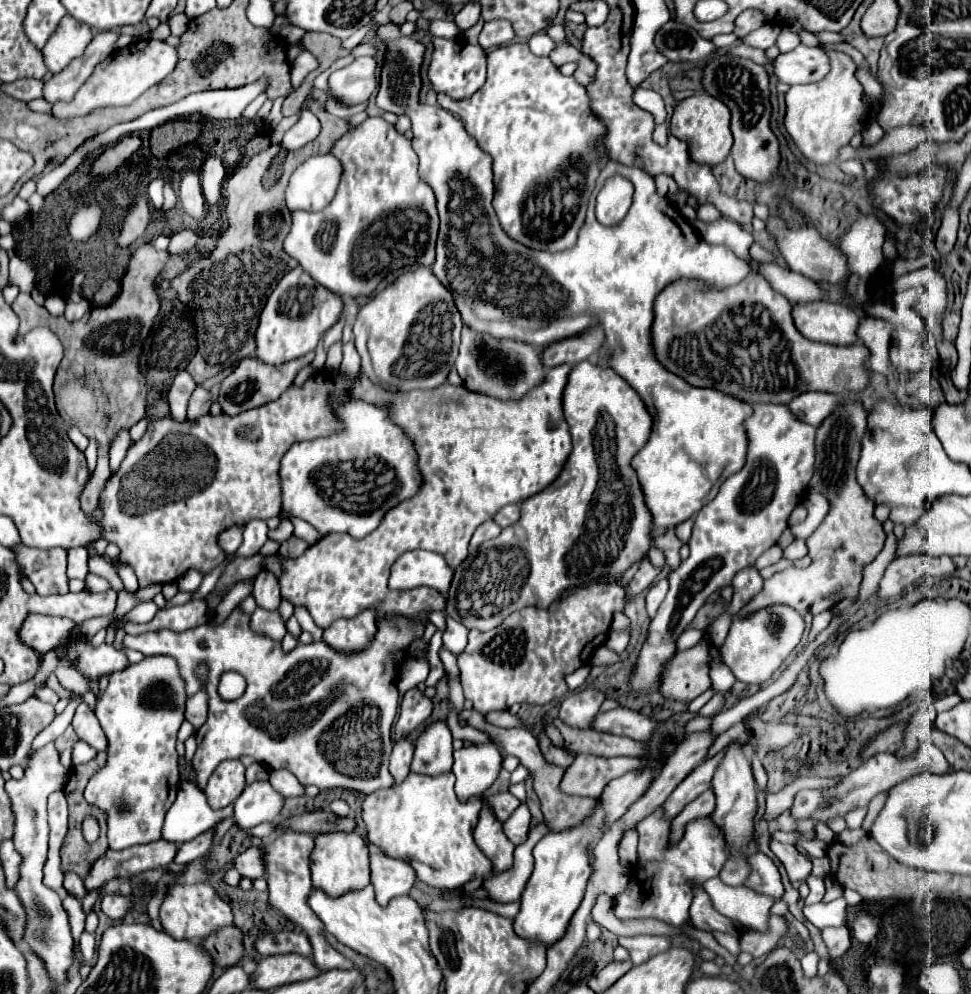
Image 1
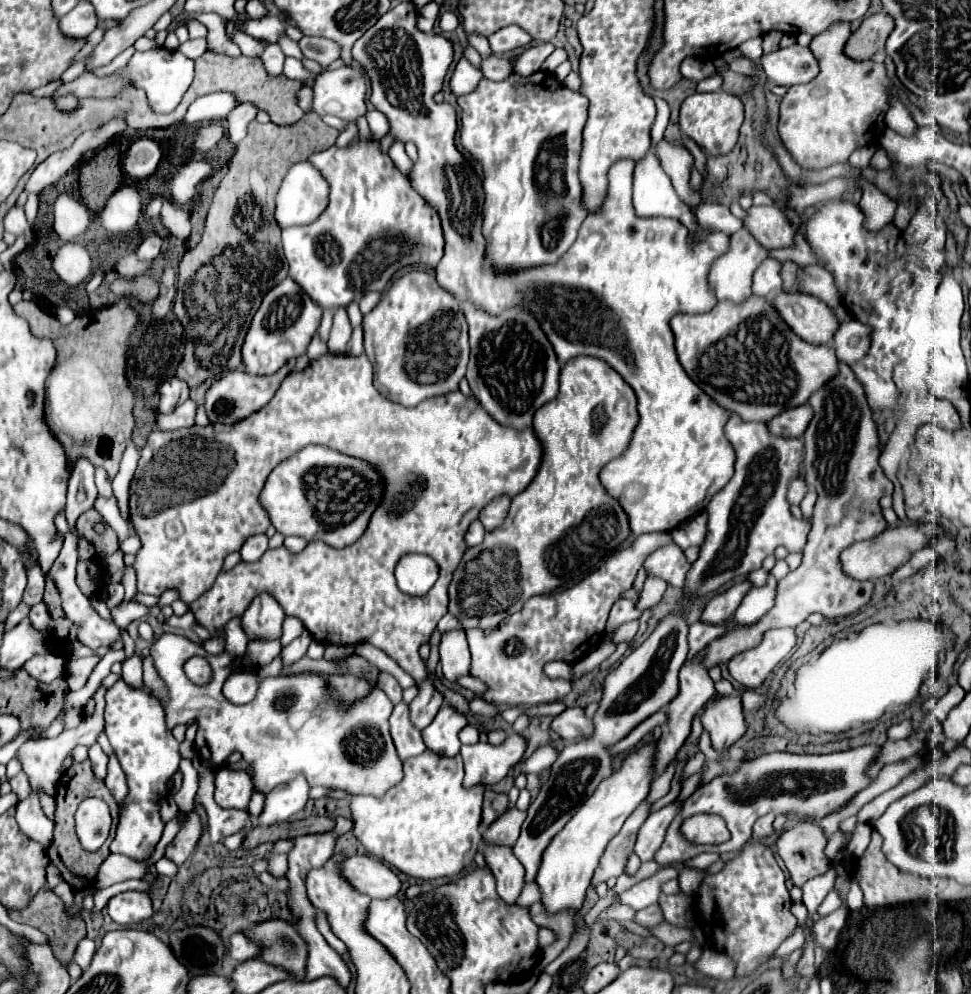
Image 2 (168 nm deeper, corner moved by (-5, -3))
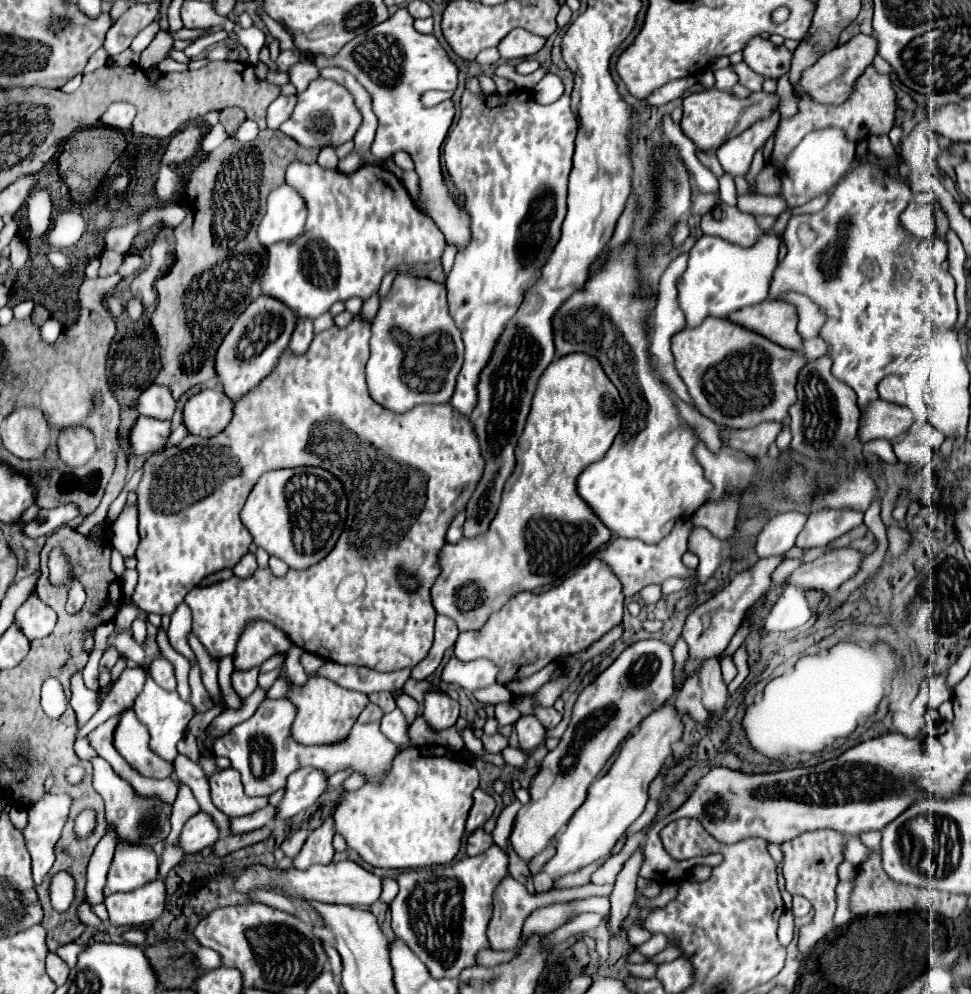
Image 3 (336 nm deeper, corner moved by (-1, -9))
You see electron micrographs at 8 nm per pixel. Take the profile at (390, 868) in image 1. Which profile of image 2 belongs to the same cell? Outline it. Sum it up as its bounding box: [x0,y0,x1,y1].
[342,856,402,898]

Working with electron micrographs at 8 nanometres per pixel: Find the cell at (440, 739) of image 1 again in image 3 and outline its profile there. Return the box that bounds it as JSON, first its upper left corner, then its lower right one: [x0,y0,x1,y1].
[422,688,458,730]

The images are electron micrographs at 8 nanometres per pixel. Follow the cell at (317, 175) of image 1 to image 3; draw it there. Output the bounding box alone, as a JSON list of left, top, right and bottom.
[258,184,306,246]

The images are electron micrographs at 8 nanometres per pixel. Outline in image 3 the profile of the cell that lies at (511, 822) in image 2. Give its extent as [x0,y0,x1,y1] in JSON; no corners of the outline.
[466,828,492,856]

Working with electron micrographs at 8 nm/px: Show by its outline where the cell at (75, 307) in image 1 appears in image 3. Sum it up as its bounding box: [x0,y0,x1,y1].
[40,318,62,344]

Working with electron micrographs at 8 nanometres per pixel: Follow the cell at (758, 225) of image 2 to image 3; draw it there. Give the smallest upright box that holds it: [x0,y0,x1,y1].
[700,202,762,246]

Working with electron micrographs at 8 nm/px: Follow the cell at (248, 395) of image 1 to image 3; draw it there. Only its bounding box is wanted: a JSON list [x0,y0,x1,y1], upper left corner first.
[182,390,232,438]

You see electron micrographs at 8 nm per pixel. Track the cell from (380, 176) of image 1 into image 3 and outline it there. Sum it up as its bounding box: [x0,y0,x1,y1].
[262,162,446,320]

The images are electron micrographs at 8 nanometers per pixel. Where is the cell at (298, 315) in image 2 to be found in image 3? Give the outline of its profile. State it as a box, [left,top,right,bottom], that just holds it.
[214,296,296,400]

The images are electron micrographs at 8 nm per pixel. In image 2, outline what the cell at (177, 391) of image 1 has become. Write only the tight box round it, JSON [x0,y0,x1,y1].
[158,378,190,414]

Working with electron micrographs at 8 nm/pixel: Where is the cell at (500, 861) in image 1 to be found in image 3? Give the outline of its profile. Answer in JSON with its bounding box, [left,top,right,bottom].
[488,876,612,952]

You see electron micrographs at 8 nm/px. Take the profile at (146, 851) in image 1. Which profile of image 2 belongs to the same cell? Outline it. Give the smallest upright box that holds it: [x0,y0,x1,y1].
[164,812,202,866]

